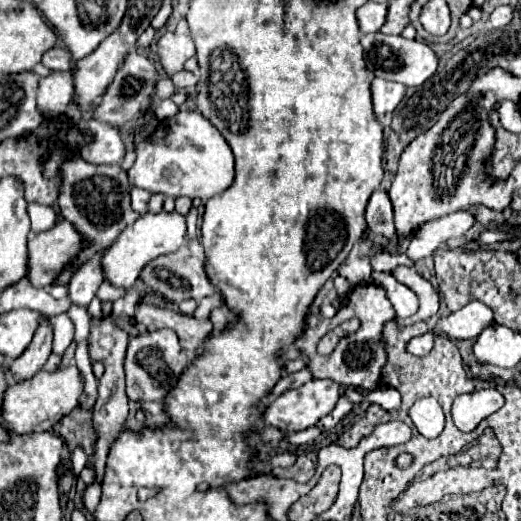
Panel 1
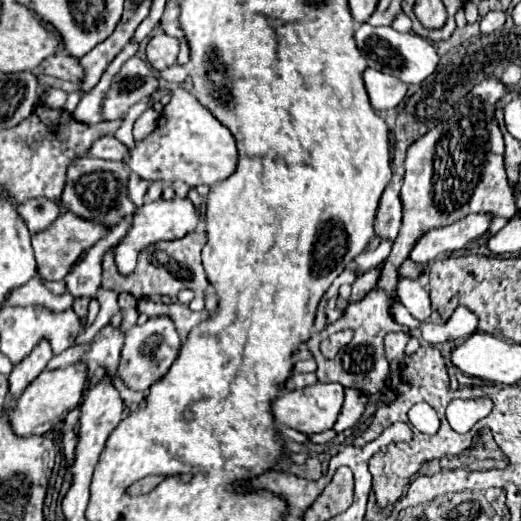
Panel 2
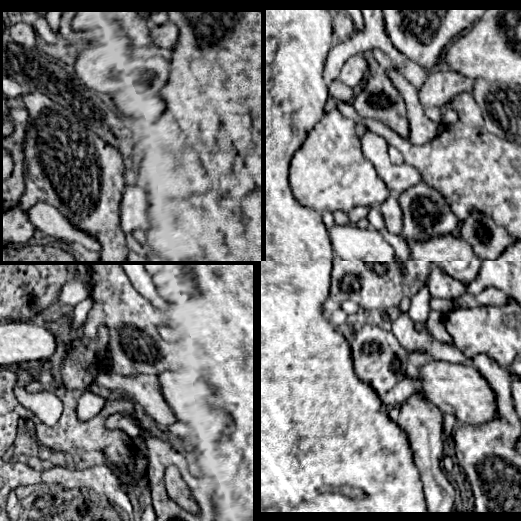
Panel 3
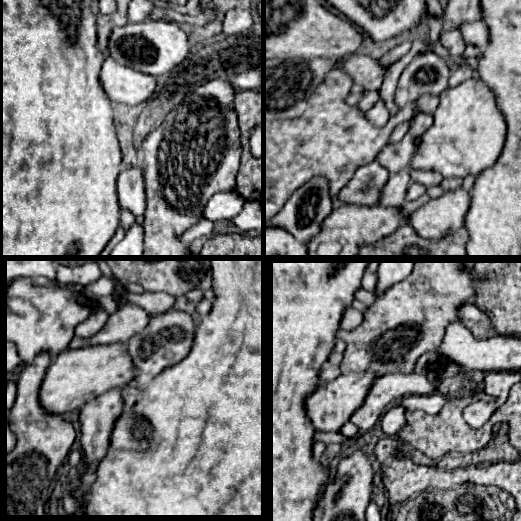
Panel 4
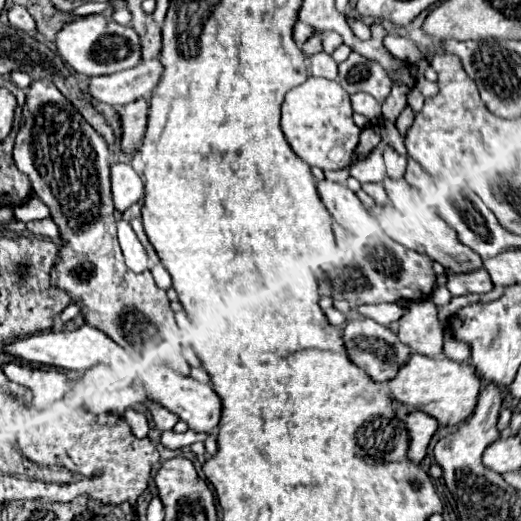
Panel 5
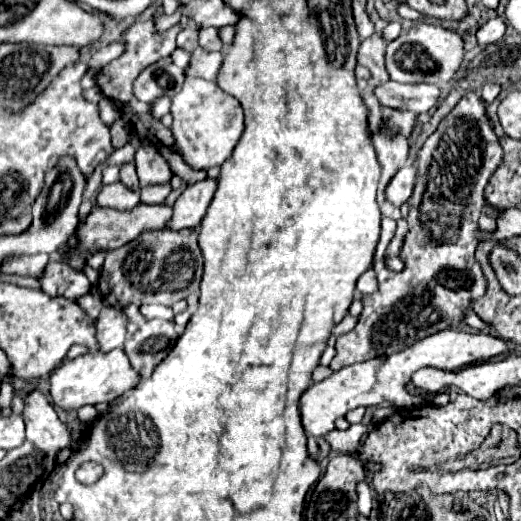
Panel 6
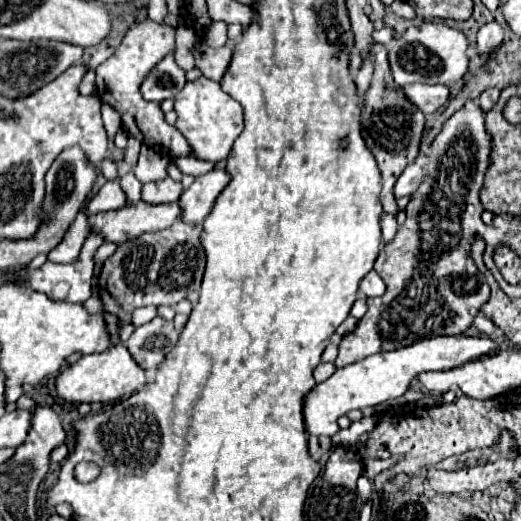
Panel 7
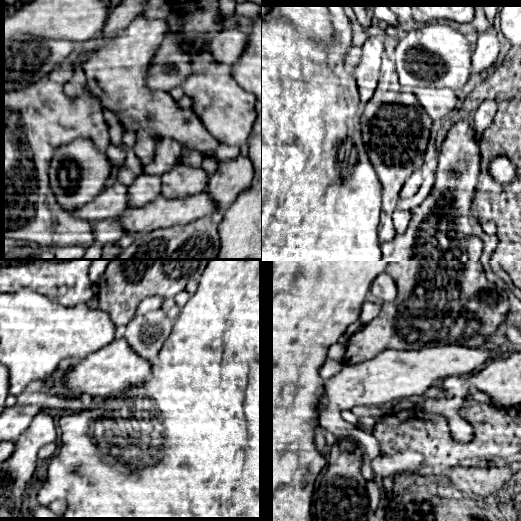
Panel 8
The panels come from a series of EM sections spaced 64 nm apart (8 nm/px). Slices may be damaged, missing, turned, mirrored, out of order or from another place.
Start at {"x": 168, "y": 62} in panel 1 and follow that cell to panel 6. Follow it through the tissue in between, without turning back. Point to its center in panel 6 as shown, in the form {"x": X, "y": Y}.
{"x": 189, "y": 40}

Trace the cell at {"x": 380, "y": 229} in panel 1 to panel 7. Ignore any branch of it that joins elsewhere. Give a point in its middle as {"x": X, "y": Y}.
{"x": 409, "y": 181}

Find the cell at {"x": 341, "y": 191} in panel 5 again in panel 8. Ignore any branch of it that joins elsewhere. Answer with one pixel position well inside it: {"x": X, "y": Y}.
{"x": 224, "y": 188}

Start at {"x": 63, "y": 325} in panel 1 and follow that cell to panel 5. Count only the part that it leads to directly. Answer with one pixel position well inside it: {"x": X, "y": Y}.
{"x": 500, "y": 347}

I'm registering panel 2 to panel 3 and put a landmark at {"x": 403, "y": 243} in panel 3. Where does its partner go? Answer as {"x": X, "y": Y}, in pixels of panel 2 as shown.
{"x": 127, "y": 214}

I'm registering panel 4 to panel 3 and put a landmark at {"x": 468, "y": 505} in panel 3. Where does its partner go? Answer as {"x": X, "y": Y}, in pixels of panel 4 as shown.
{"x": 54, "y": 508}

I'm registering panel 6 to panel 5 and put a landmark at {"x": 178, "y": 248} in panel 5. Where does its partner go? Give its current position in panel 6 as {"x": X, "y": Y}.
{"x": 344, "y": 252}

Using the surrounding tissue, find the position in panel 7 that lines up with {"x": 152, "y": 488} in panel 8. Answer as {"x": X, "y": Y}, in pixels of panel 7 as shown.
{"x": 148, "y": 492}

